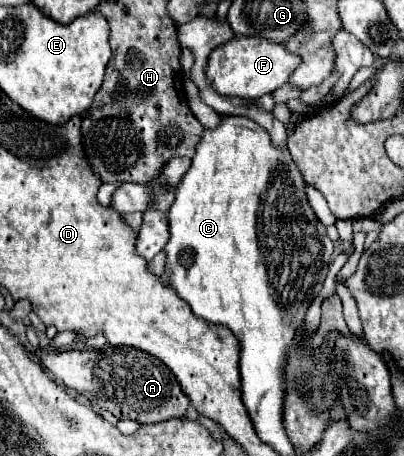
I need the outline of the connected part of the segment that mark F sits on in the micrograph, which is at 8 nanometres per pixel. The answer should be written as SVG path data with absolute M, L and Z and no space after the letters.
M237 37L237 41L227 41L211 51L207 61L207 79L219 95L257 99L287 83L297 65L299 57L287 53L281 43L271 43L259 37Z

